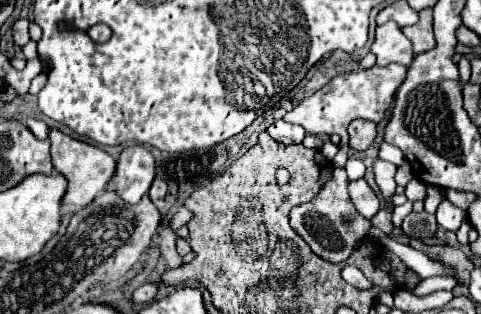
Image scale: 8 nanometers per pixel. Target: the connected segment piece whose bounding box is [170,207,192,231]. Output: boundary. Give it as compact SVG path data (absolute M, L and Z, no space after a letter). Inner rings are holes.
M182 207L171 219L170 226L176 231L181 226L186 225L191 218L192 213L187 208Z

